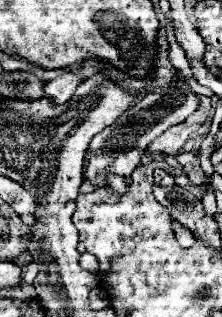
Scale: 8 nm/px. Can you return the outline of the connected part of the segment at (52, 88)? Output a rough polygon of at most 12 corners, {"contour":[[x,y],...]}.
{"contour":[[61,74],[43,90],[51,102],[65,104],[73,96],[79,76]]}

